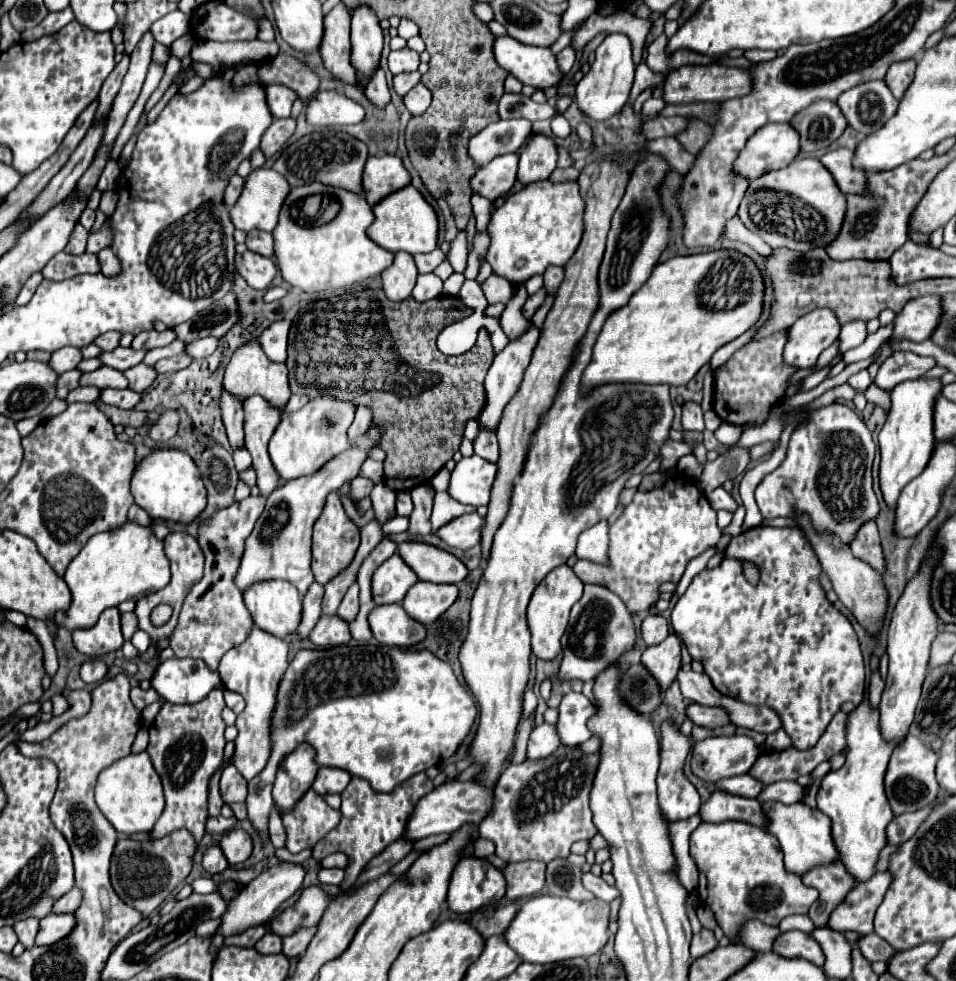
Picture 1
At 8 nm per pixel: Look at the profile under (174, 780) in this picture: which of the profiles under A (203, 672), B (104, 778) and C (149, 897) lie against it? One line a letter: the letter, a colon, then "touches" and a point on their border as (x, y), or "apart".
A: touches (193, 702)
B: touches (161, 785)
C: touches (175, 830)

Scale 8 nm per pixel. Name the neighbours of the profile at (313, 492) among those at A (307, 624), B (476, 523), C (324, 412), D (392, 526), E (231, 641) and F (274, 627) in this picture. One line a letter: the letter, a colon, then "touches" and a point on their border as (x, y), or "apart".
A: touches (308, 589)
B: apart
C: touches (320, 467)
D: apart
E: touches (245, 544)
F: touches (277, 579)

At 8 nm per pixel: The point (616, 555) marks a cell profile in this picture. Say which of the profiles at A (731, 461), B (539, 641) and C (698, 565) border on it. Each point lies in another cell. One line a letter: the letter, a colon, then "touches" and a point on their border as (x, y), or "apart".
A: touches (701, 488)
B: touches (577, 576)
C: touches (694, 559)

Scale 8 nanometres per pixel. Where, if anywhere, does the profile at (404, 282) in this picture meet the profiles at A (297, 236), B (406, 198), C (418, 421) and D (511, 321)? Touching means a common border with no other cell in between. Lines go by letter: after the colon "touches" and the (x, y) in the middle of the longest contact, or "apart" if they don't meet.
A: touches (388, 266)
B: touches (404, 252)
C: touches (389, 298)
D: apart

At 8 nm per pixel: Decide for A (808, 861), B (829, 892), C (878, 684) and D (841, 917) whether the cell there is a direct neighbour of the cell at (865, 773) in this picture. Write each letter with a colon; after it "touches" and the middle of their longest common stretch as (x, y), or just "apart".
A: touches (830, 821)
B: touches (847, 872)
C: touches (871, 706)
D: touches (867, 879)

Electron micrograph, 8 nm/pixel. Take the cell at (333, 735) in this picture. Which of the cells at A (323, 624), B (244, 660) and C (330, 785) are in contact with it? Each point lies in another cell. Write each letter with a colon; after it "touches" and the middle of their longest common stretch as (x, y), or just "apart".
A: touches (333, 646)
B: touches (271, 725)
C: touches (338, 768)

